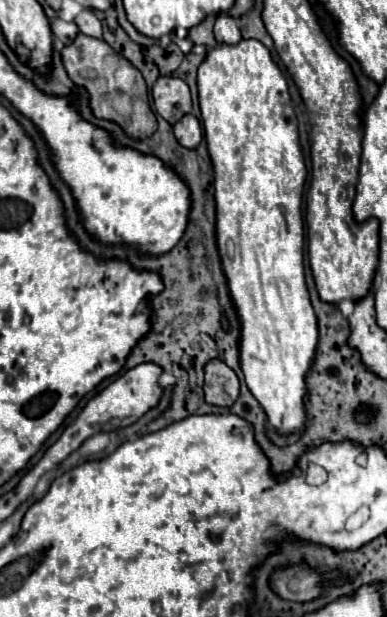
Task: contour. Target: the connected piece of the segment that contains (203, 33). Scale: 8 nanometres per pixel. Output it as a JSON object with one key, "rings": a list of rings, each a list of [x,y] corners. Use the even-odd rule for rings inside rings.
{"rings":[[[215,17],[205,19],[203,23],[199,23],[199,27],[189,29],[189,39],[191,39],[195,45],[205,45],[205,47],[209,47],[209,49],[217,47],[215,37],[213,37],[213,23],[215,23]]]}

